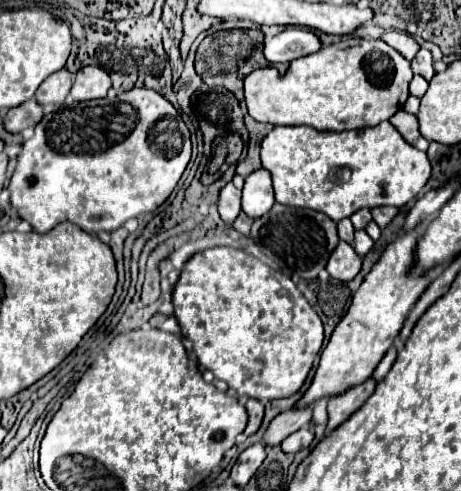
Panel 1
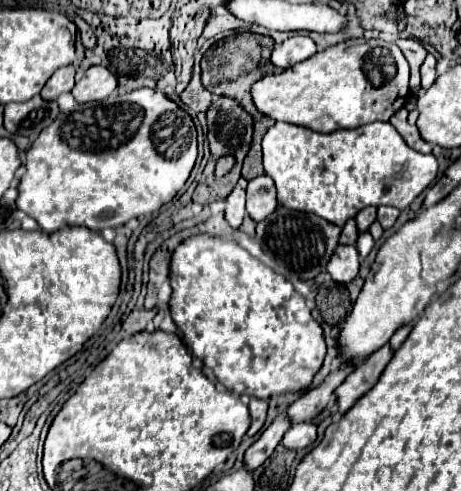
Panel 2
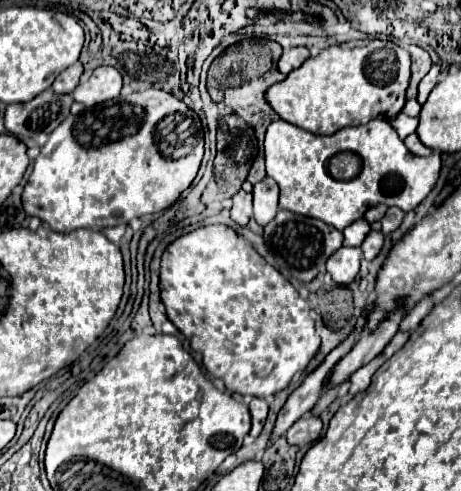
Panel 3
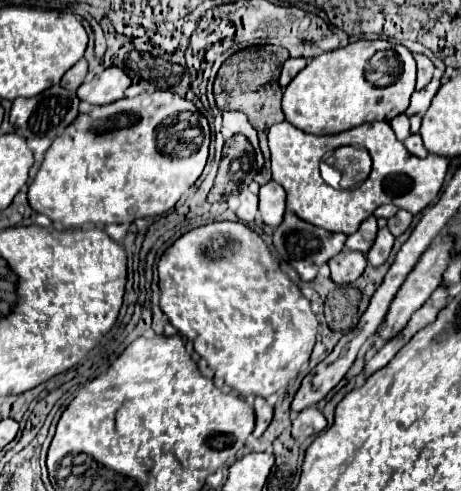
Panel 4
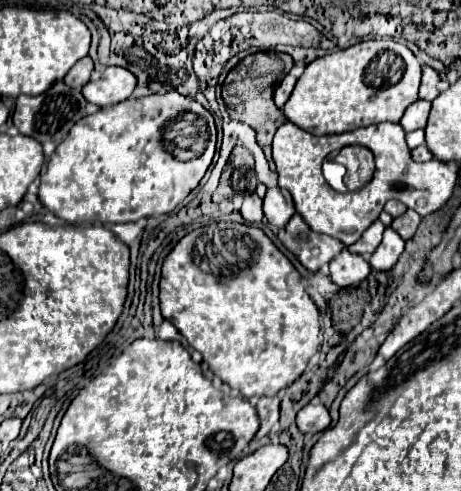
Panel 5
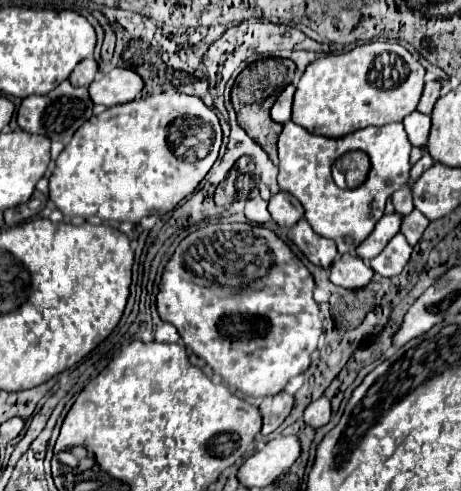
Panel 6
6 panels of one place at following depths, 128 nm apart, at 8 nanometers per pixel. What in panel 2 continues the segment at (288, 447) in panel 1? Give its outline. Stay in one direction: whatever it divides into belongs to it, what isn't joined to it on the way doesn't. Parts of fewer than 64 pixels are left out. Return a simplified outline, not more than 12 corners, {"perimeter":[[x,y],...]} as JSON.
{"perimeter":[[300,422],[282,438],[286,448],[306,448],[316,440],[316,426]]}

